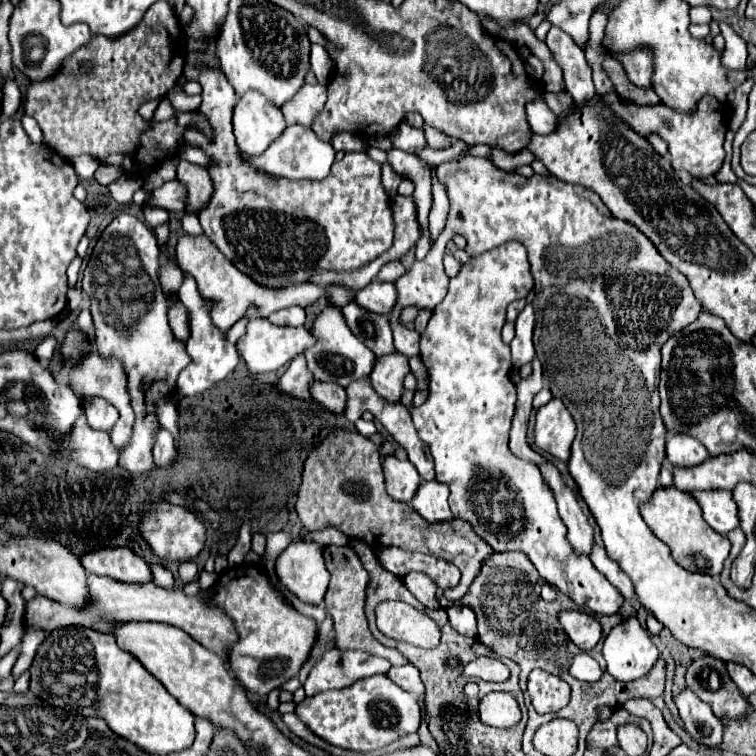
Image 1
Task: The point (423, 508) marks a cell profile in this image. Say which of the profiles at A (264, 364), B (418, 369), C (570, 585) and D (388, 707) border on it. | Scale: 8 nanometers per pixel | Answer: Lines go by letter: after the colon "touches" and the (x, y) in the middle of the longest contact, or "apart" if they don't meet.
A: apart
B: apart
C: touches (447, 497)
D: apart

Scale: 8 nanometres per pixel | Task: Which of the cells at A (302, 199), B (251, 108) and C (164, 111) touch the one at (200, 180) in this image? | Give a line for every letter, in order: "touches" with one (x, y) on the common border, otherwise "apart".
A: touches (209, 193)
B: apart
C: apart

